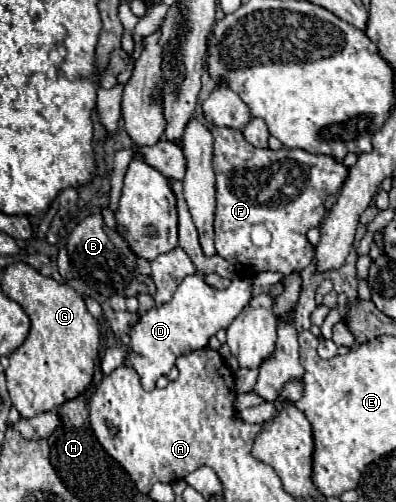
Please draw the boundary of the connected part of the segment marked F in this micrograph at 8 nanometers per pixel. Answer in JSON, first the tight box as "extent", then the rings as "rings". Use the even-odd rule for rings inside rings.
{"extent":[211,128,349,278],"rings":[[[211,128],[213,134],[213,170],[217,190],[215,210],[215,248],[241,278],[255,278],[259,272],[301,272],[313,260],[313,246],[307,240],[307,230],[319,226],[325,216],[325,198],[337,194],[349,176],[349,168],[333,156],[311,154],[305,150],[257,150],[245,142],[239,130]]]}

